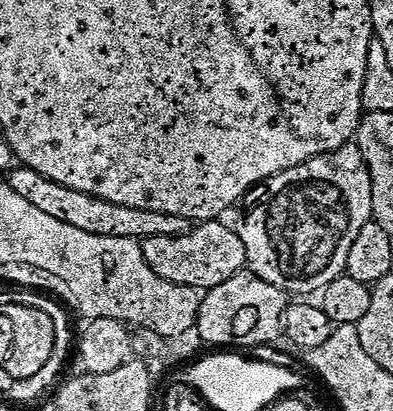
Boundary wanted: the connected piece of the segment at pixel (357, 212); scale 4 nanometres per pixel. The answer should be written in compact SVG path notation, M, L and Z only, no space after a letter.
M357 143L345 145L331 153L316 155L288 171L277 173L265 182L258 195L258 201L252 202L246 213L246 226L240 229L246 264L249 272L264 279L264 283L272 283L272 287L281 289L287 295L321 294L328 283L343 276L348 255L352 255L352 243L356 243L360 231L374 215L372 175Z

